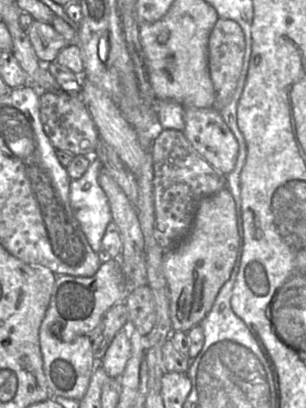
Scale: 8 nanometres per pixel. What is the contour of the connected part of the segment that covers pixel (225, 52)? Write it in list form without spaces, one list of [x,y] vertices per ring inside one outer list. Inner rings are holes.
[[[218,18],[208,41],[208,67],[215,89],[212,105],[221,111],[232,99],[240,78],[245,54],[245,36],[231,19]]]

